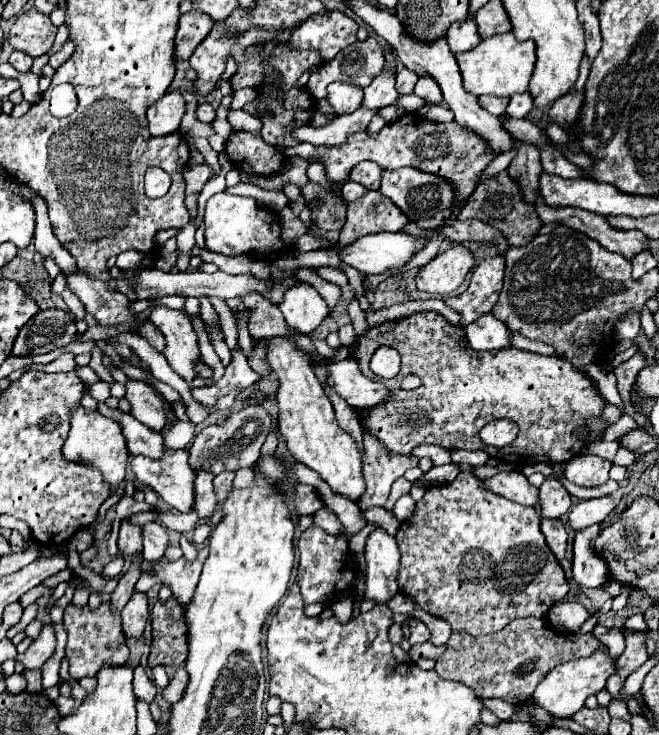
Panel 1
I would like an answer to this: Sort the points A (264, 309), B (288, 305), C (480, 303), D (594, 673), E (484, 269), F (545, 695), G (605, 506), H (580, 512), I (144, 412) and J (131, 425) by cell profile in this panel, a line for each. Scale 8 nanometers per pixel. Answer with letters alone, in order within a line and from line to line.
A
B
C E
D F
G H
I
J

